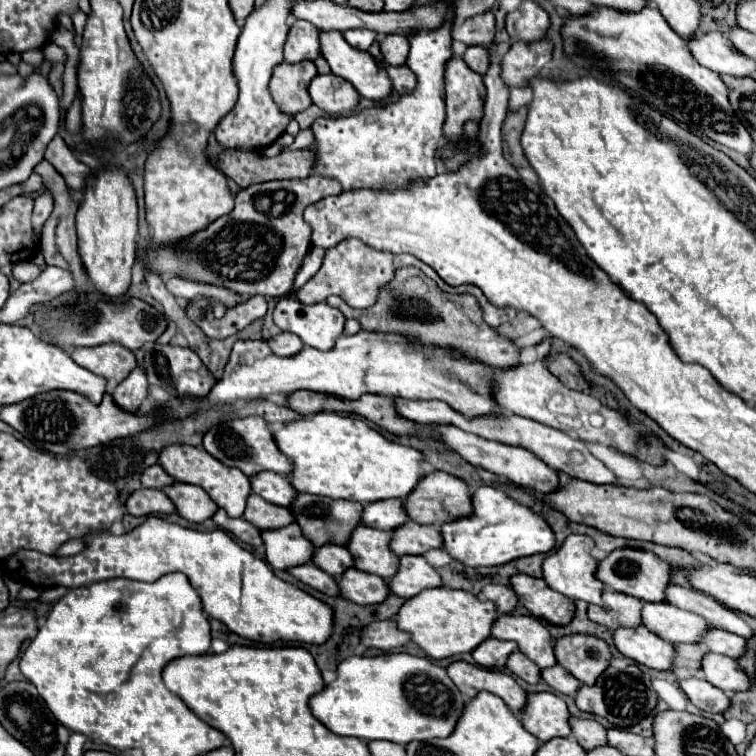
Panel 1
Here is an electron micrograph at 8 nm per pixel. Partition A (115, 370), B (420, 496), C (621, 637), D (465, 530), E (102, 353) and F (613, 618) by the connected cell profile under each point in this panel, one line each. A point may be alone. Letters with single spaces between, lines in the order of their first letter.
A E
B
C
D
F

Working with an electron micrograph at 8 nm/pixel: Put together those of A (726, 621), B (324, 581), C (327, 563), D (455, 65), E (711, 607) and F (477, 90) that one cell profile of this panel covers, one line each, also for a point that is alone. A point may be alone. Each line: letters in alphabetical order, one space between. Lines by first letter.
A E
B
C
D F

